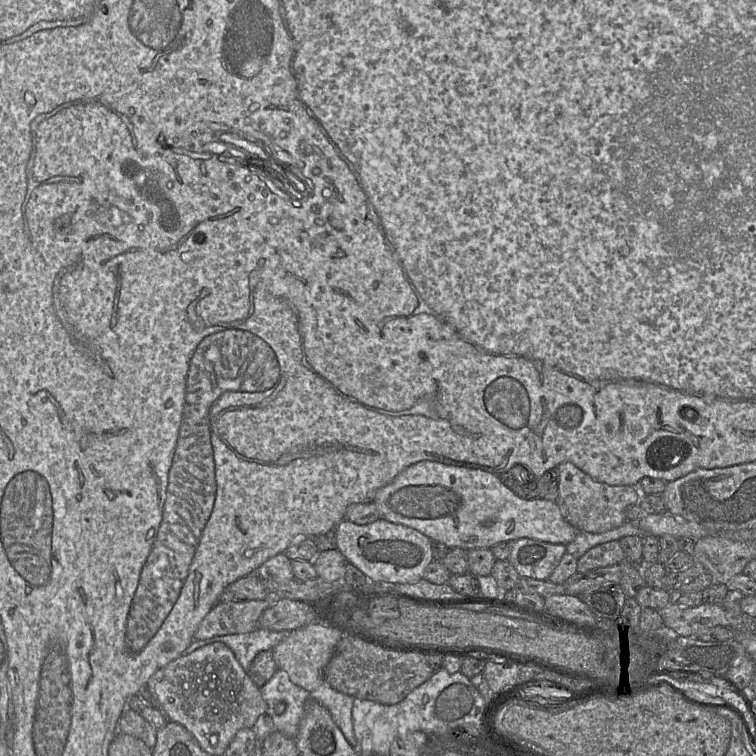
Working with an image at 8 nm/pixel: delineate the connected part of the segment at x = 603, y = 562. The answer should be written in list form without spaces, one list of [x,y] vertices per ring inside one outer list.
[[[618,540],[596,545],[584,553],[577,561],[577,572],[611,566],[626,560],[625,553]]]

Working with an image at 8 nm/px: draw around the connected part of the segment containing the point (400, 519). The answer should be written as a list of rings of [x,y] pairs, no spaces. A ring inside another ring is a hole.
[[[425,460],[410,465],[399,473],[392,482],[380,488],[375,493],[372,502],[377,506],[381,518],[413,528],[432,541],[444,543],[450,549],[490,549],[501,542],[514,542],[521,538],[567,545],[578,532],[565,520],[555,501],[541,497],[526,500],[505,486],[498,475],[435,461]]]

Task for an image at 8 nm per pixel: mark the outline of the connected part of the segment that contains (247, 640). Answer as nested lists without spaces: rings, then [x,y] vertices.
[[[258,628],[246,634],[215,636],[207,640],[194,640],[189,647],[183,651],[183,655],[191,654],[203,646],[221,642],[232,650],[241,667],[248,672],[252,661],[259,652],[272,651],[272,649],[291,632],[292,631],[271,631]]]

